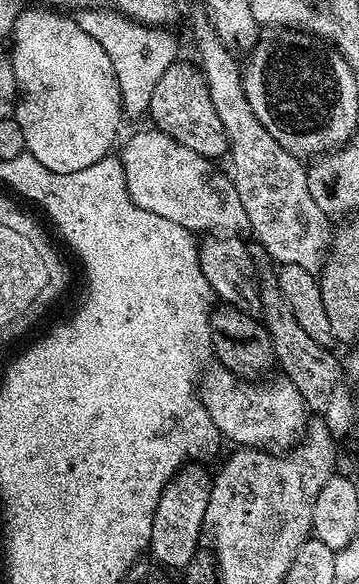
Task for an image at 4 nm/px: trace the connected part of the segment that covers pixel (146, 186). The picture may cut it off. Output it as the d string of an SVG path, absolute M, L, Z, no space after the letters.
M150 129L139 131L123 147L121 162L129 197L141 209L177 221L186 231L215 231L220 236L238 236L248 230L245 208L232 183L232 176L225 170L218 171L210 159L185 149L164 131Z

